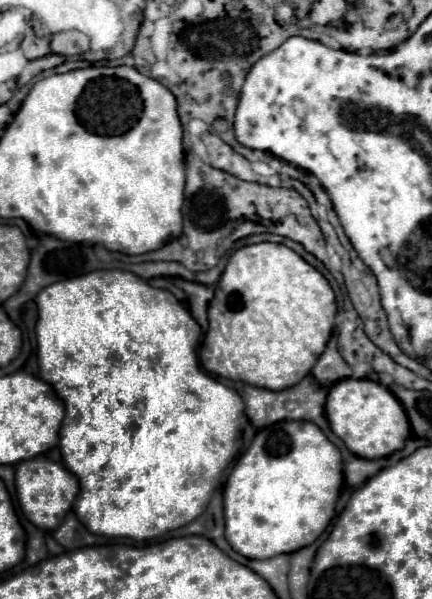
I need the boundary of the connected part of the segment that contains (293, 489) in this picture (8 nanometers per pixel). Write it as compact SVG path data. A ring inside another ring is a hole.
M280 421L260 429L226 481L226 541L248 559L294 553L314 543L326 529L340 487L342 457L320 427L310 421Z

